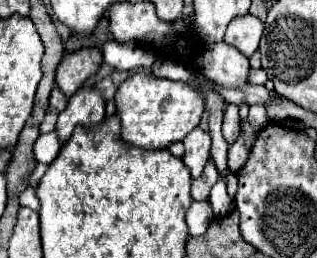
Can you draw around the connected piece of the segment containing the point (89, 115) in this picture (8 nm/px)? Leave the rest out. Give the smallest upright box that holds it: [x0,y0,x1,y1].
[55,89,105,143]

